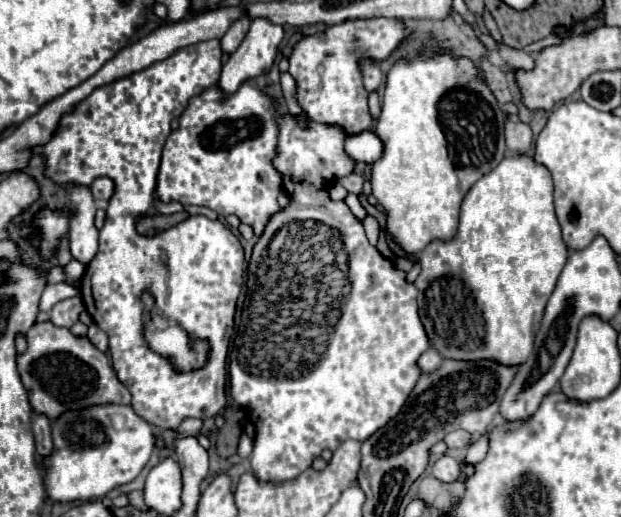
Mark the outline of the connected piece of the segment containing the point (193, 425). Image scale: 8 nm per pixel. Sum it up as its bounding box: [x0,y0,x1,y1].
[179,419,203,435]

